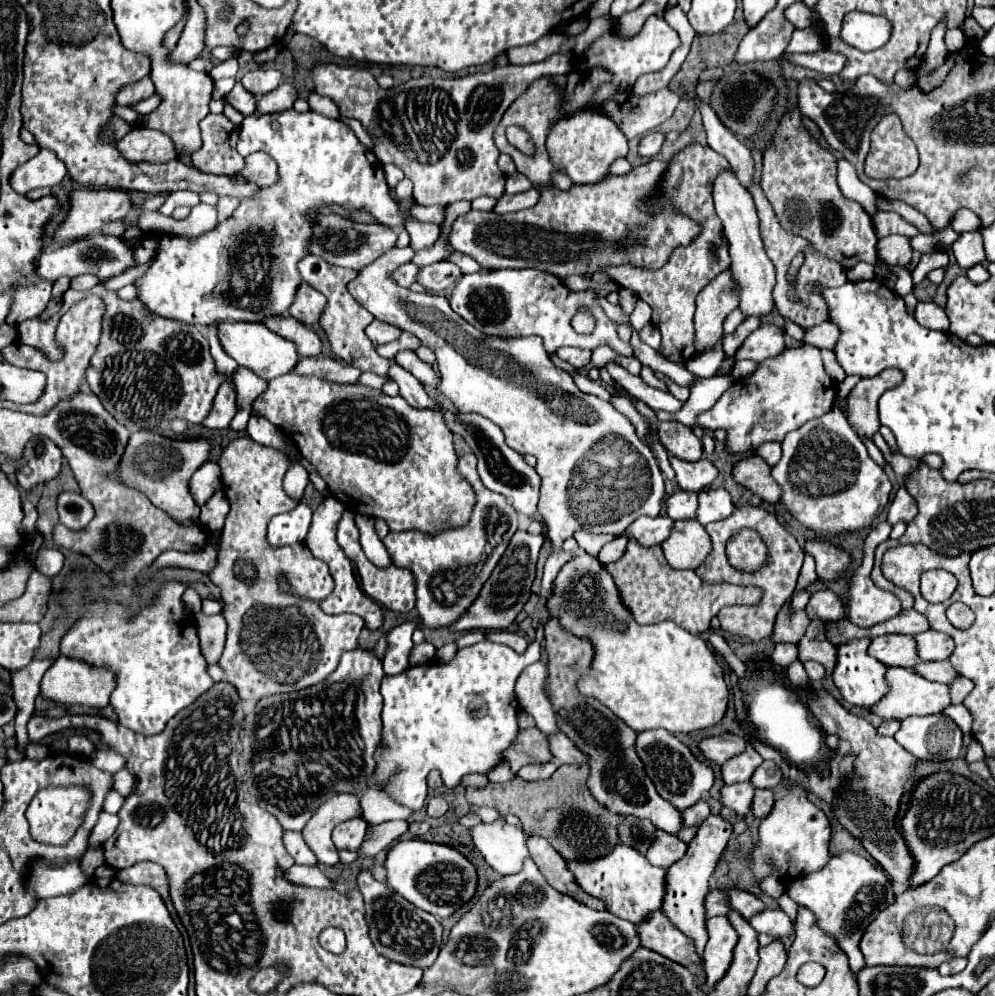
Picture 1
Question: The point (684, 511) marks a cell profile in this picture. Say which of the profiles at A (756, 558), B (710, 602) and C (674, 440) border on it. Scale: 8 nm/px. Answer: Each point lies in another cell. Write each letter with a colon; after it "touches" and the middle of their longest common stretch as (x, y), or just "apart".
A: apart
B: apart
C: apart

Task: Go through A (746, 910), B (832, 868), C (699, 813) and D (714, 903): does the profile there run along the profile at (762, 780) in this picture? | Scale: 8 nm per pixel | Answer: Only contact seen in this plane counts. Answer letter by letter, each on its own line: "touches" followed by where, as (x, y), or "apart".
A: apart
B: apart
C: apart
D: apart

